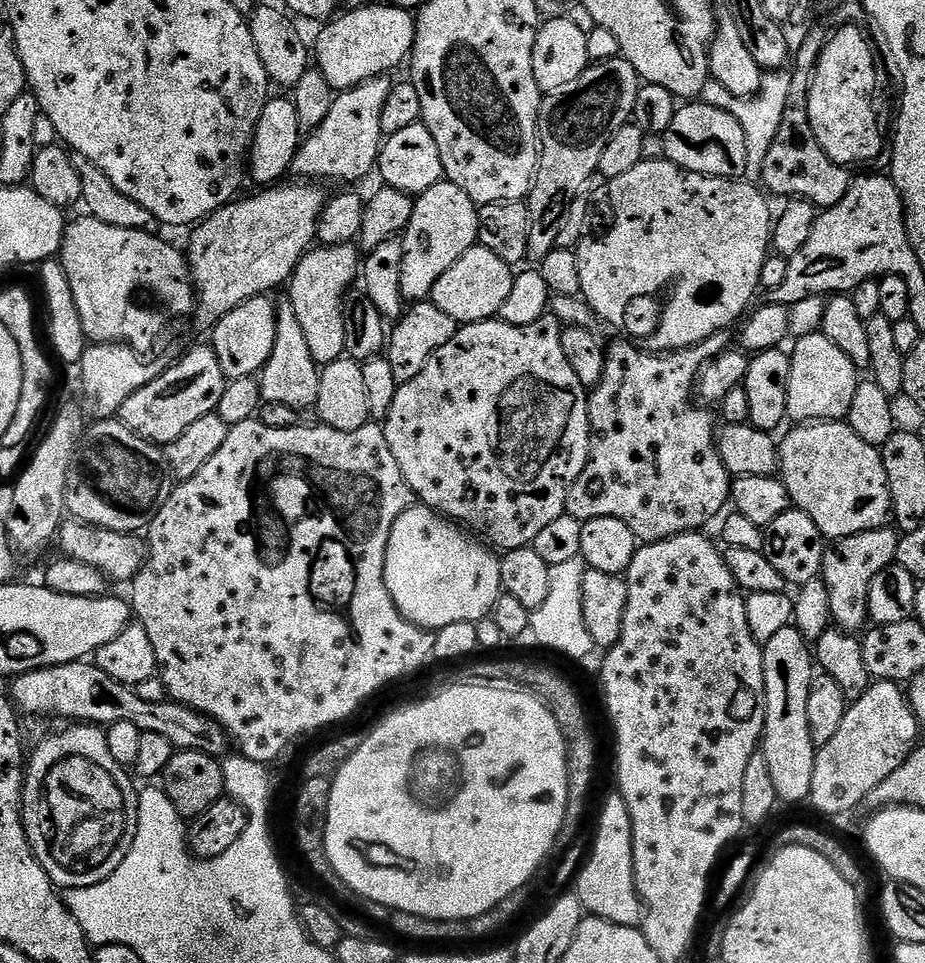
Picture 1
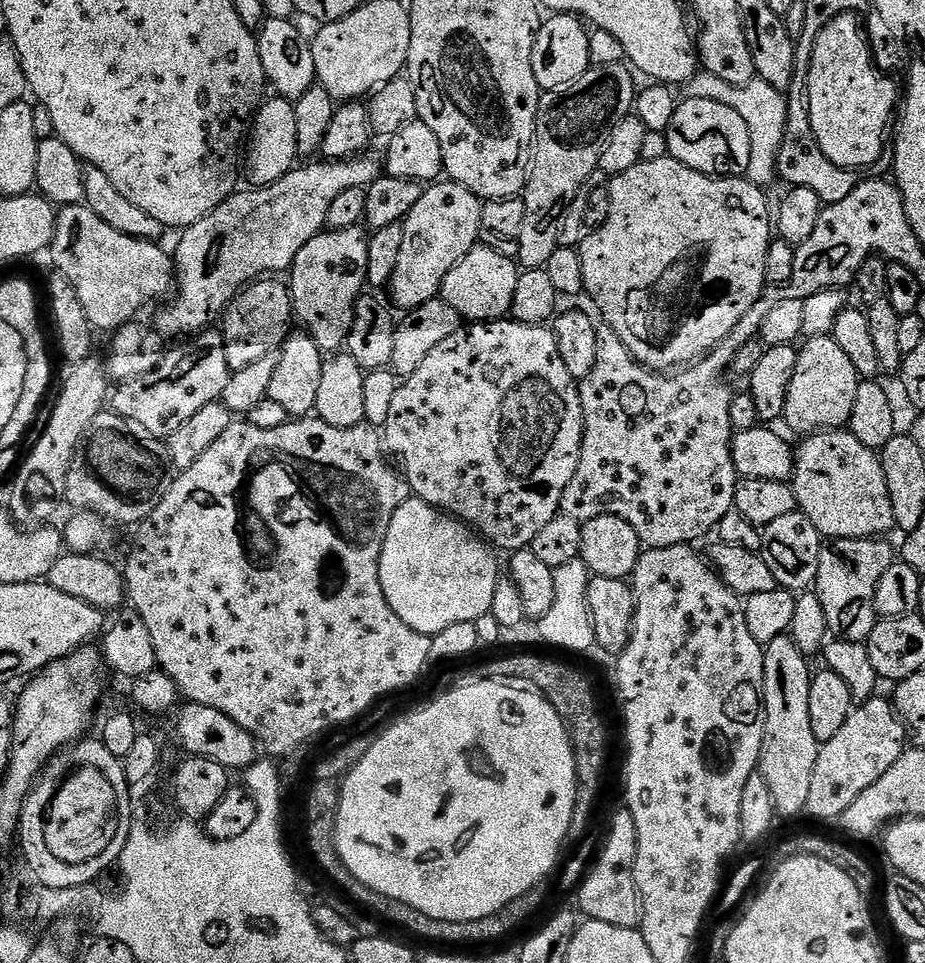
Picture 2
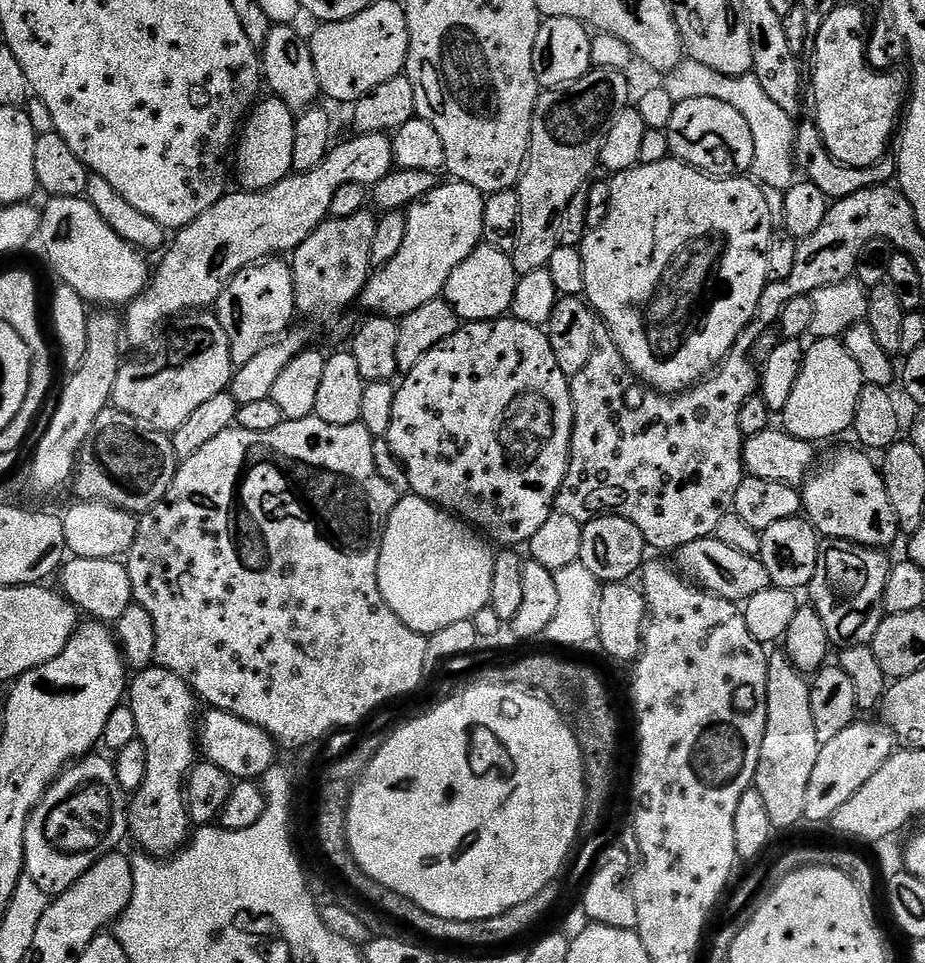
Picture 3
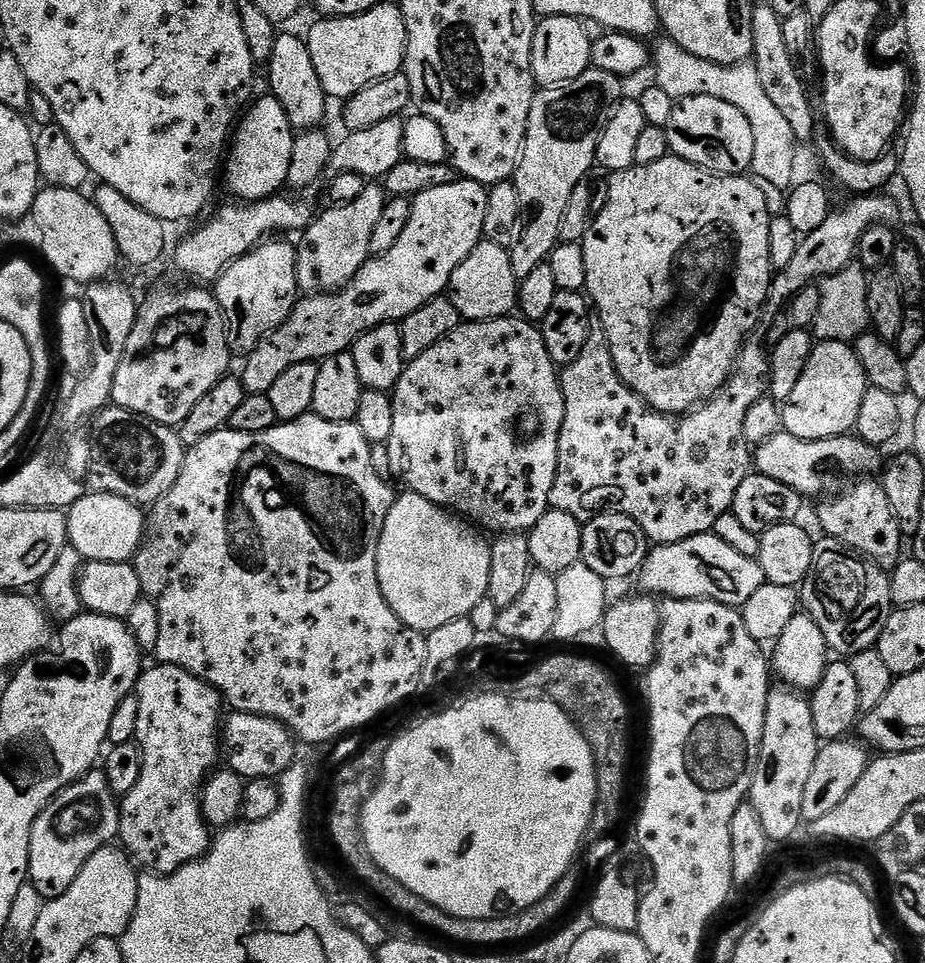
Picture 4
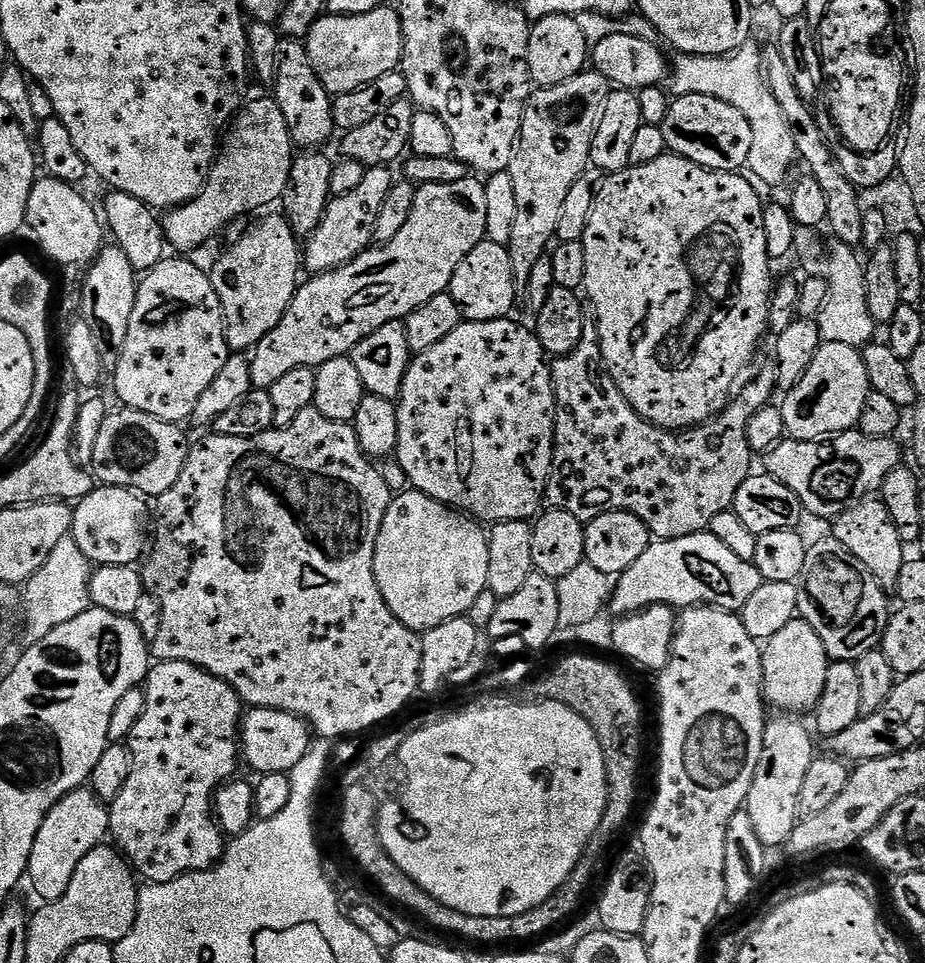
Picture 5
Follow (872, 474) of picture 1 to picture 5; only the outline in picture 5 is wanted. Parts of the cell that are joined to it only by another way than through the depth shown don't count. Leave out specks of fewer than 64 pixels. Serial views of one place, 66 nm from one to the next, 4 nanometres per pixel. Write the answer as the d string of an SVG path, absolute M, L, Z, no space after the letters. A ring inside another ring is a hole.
M869 498L855 504L853 508L847 508L840 516L831 521L831 539L842 542L870 574L886 590L895 589L898 582L898 573L902 570L906 559L906 546L902 538L898 538L898 530L892 525L890 510L886 510L883 500L879 498Z

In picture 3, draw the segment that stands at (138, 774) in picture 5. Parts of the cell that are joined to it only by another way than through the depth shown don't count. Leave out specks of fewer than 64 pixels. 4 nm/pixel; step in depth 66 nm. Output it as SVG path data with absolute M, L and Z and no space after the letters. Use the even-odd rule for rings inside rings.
M153 666L137 671L131 677L126 700L134 710L138 739L146 746L149 758L146 778L128 806L128 831L147 855L168 858L181 851L190 839L184 785L193 766L192 748L194 752L198 744L198 697L178 674Z

